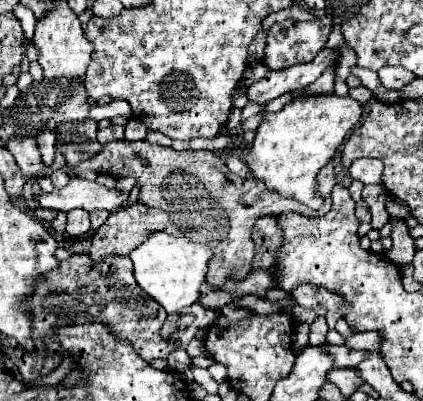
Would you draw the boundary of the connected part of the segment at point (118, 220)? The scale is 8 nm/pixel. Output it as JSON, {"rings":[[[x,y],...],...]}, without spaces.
{"rings":[[[137,203],[137,205],[131,205],[127,209],[119,209],[107,217],[107,221],[95,231],[95,235],[91,239],[89,257],[93,261],[99,261],[105,257],[113,257],[113,255],[129,255],[135,247],[139,247],[141,239],[145,239],[145,235],[149,235],[149,231],[165,231],[165,233],[171,233],[175,237],[181,235],[181,231],[169,223],[169,215],[165,211]]]}

